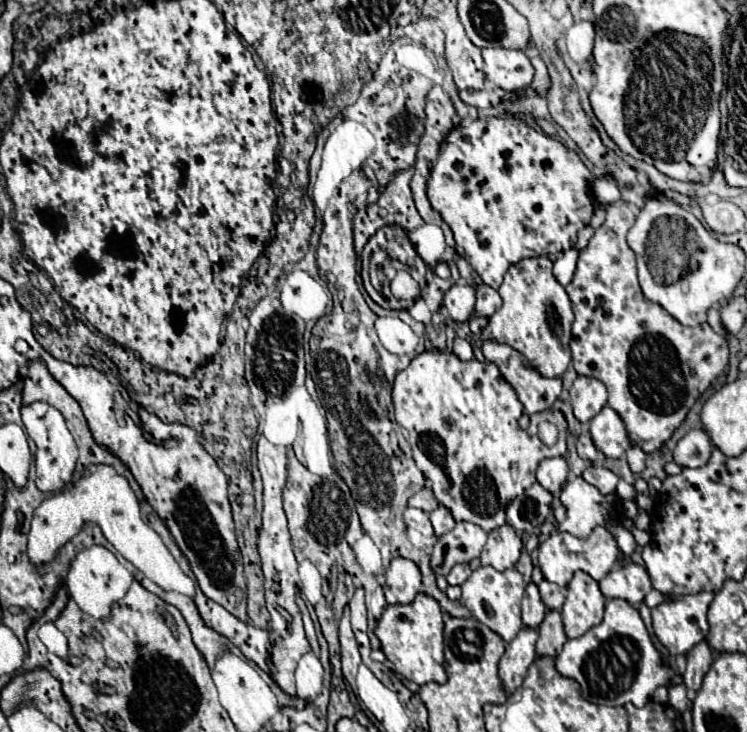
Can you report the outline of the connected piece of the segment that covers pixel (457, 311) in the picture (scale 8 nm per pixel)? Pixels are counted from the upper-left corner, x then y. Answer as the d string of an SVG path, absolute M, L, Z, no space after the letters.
M456 283L446 295L444 295L444 307L454 323L466 323L474 311L474 287L468 283Z

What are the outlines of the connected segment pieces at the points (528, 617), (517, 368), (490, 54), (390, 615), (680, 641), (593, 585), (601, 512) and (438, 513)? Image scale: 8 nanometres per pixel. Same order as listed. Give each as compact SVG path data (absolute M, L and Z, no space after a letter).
M530 583L526 587L524 599L522 599L522 625L528 629L538 629L544 615L546 615L546 607L540 601L538 587L534 583Z
M484 341L482 343L482 353L486 357L486 361L498 365L502 377L512 385L512 389L516 391L520 403L524 405L524 411L522 417L519 419L519 427L526 429L529 425L529 418L534 413L542 413L546 409L550 409L554 405L554 401L560 397L560 391L562 391L562 381L560 379L544 379L544 377L538 377L538 373L534 369L526 369L522 365L522 357L518 351L514 351L512 347L508 345L500 345L500 343L494 343L494 341Z
M482 49L486 79L506 91L518 91L532 83L534 67L520 49Z
M418 593L410 605L388 605L376 625L376 637L382 643L382 651L386 659L394 665L394 671L404 675L408 681L416 685L424 683L444 683L444 653L442 653L442 611L436 599Z
M696 593L696 595L686 595L686 597L670 597L656 609L652 609L652 625L656 639L668 649L672 657L678 655L688 655L690 649L702 641L702 637L708 635L708 621L706 621L706 611L708 605L712 603L714 593Z
M584 571L574 573L568 583L568 595L562 607L562 621L568 639L582 637L588 629L598 625L604 617L604 595L598 583Z
M576 477L562 487L560 501L566 507L566 519L558 525L558 531L566 531L578 539L586 539L598 525L606 527L616 505L620 505L616 493L604 495L582 477Z
M442 505L430 513L430 521L432 521L436 537L442 537L444 533L448 533L456 525L452 515L450 515L450 511L446 507L442 507Z

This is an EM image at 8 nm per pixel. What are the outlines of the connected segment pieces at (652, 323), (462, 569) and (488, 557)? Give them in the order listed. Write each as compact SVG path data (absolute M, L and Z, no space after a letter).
M622 201L608 205L604 225L580 253L574 279L566 285L576 315L570 349L576 373L596 377L606 385L608 405L622 417L630 443L638 445L644 453L654 453L672 437L696 399L722 373L728 363L728 343L724 335L716 333L708 323L702 323L696 329L684 327L678 319L670 317L666 309L644 297L638 285L636 257L626 243L626 233L634 225L634 219L634 211L628 205L622 205Z
M462 563L462 565L456 565L450 571L450 575L446 577L446 581L448 581L448 585L462 585L466 581L466 577L470 577L470 573L472 573L470 567L466 563Z
M510 525L494 529L488 533L488 543L482 549L480 561L482 565L490 565L498 571L512 569L520 557L522 541Z

